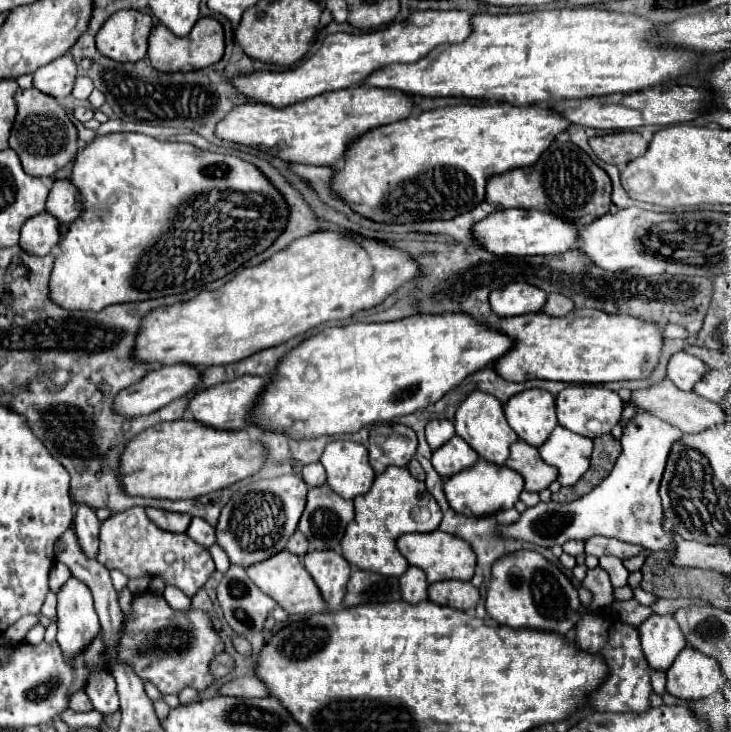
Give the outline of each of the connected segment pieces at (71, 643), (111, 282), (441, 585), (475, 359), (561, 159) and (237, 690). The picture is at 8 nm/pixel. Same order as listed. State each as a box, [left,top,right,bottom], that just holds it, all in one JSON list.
[[58,577,100,659],[50,133,290,311],[428,581,480,611],[252,313,514,437],[486,141,612,227],[220,675,268,697]]

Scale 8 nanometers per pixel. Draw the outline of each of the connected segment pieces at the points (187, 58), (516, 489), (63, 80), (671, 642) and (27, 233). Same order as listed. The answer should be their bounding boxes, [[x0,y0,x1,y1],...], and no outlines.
[[148,17,224,71],[444,461,524,517],[34,53,76,99],[638,615,686,669],[20,213,60,255]]

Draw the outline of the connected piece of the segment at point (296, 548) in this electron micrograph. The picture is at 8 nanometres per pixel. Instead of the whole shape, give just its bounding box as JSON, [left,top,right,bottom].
[286,531,308,557]

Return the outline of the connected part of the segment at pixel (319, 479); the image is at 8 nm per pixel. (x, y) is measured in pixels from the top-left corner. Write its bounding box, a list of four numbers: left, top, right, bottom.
[302,463,326,487]

